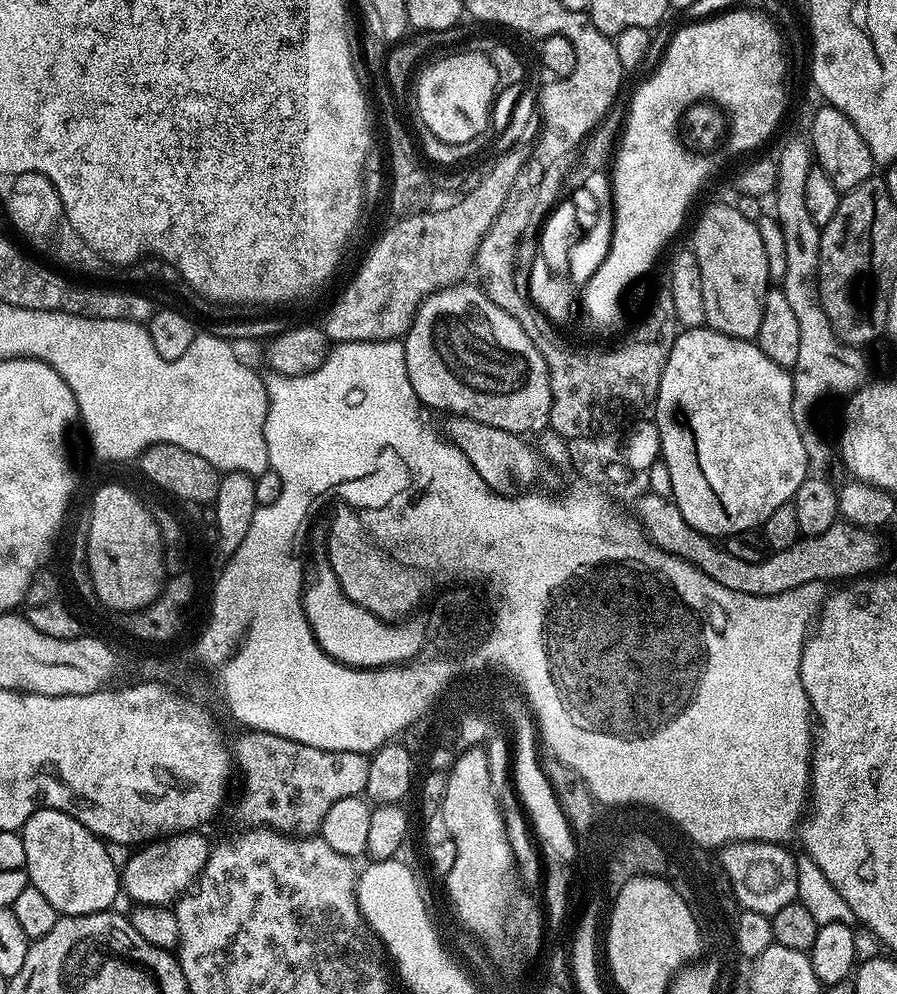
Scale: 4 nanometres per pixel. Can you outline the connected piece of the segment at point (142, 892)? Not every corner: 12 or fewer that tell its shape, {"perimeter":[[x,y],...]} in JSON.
{"perimeter":[[199,831],[139,847],[121,869],[135,903],[167,905],[199,876]]}

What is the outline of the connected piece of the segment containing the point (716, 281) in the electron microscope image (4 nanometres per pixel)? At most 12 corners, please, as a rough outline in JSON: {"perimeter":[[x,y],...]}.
{"perimeter":[[696,220],[704,324],[755,341],[770,291],[756,221]]}

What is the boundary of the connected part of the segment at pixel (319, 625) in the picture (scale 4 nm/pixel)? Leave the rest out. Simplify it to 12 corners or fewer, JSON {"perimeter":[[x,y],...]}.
{"perimeter":[[315,564],[304,616],[326,655],[363,669],[421,655],[419,623],[355,604]]}

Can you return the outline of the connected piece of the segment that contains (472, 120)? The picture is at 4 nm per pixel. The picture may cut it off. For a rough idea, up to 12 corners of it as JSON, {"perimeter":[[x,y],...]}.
{"perimeter":[[483,51],[425,63],[419,122],[444,142],[489,129],[498,74]]}

